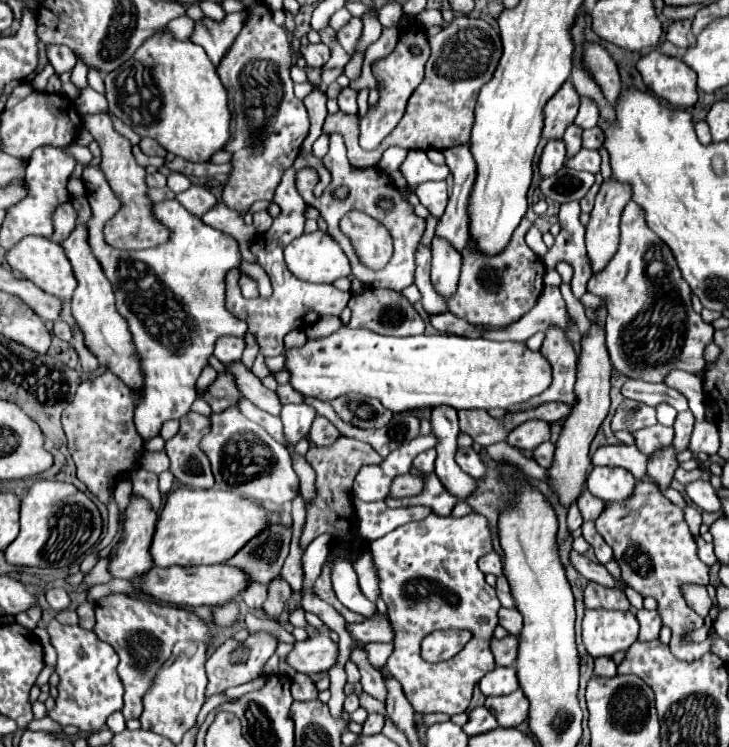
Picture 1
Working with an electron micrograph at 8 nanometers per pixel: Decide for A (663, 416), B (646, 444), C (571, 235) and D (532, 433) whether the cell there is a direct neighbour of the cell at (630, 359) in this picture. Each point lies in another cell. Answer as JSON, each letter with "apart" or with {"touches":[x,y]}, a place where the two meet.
{"A":"apart","B":"apart","C":{"touches":[587,282]},"D":"apart"}

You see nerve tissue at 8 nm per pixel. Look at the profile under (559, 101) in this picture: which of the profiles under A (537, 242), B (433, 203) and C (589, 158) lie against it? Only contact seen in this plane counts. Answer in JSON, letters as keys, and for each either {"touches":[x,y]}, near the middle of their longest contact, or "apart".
{"A":"apart","B":"apart","C":"apart"}

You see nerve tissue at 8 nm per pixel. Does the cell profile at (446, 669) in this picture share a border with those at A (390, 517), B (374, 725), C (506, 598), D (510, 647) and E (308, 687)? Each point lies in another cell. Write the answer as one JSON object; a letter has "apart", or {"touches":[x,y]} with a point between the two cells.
{"A":{"touches":[400,526]},"B":"apart","C":{"touches":[497,596]},"D":{"touches":[492,651]},"E":"apart"}

